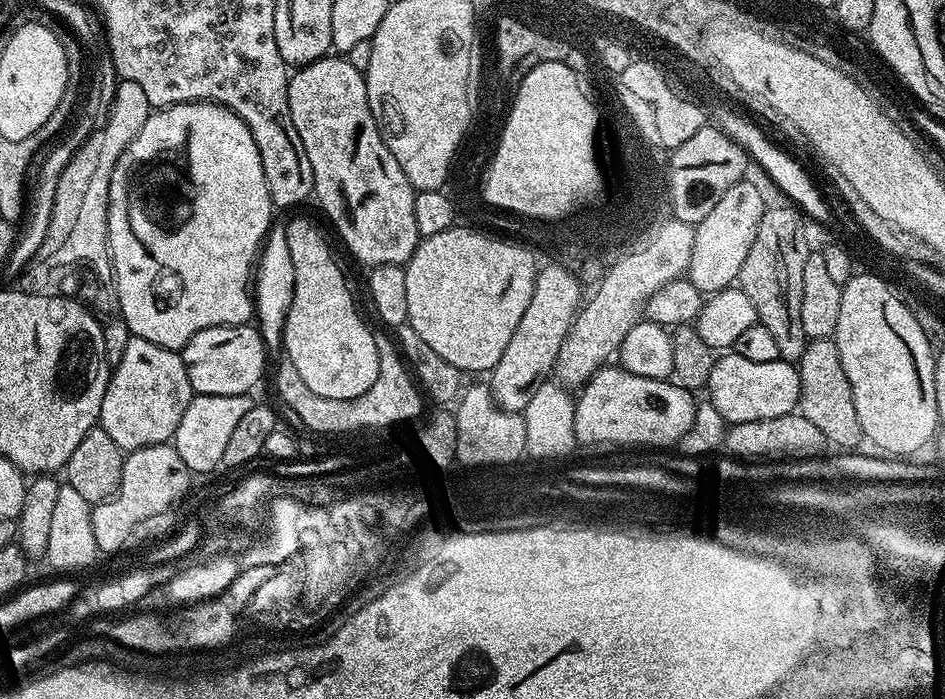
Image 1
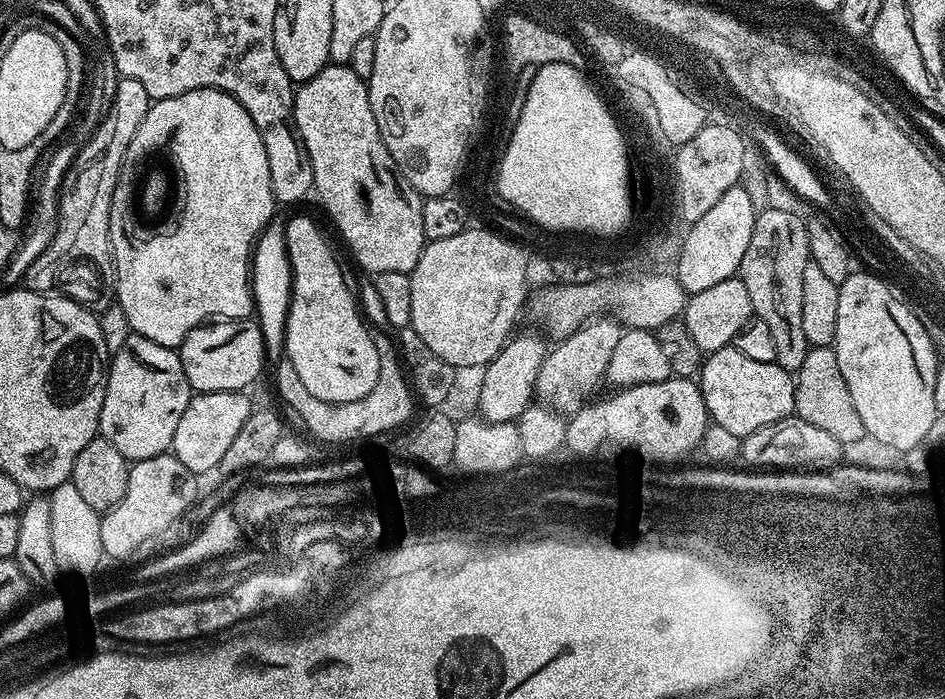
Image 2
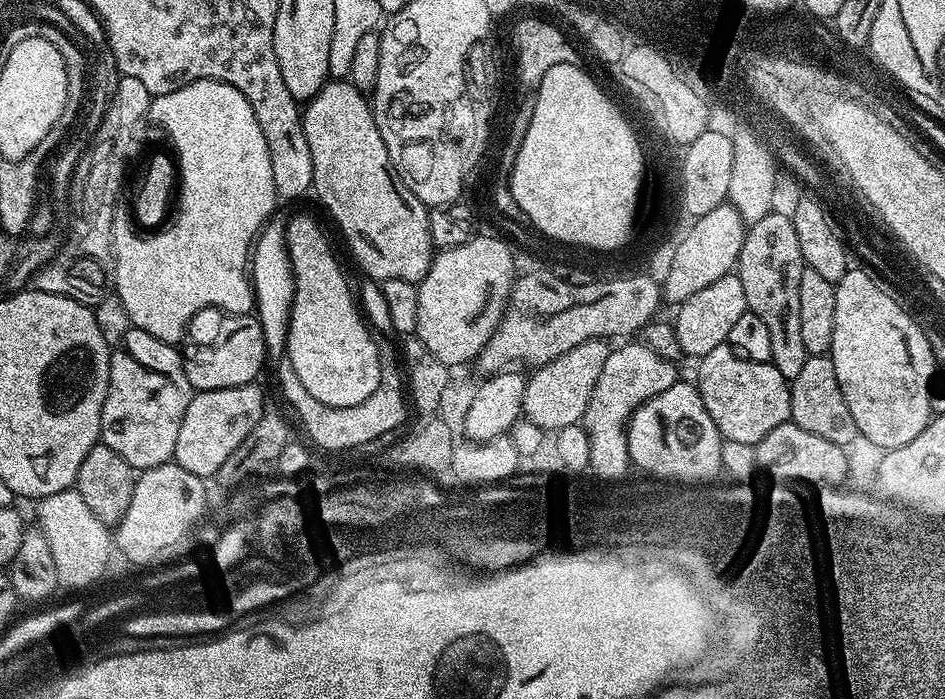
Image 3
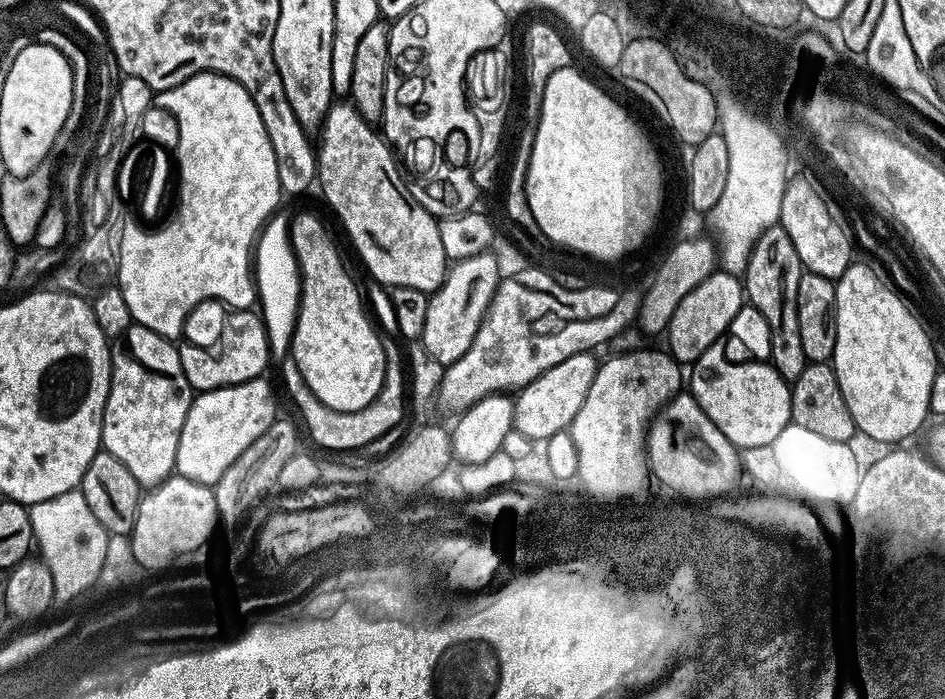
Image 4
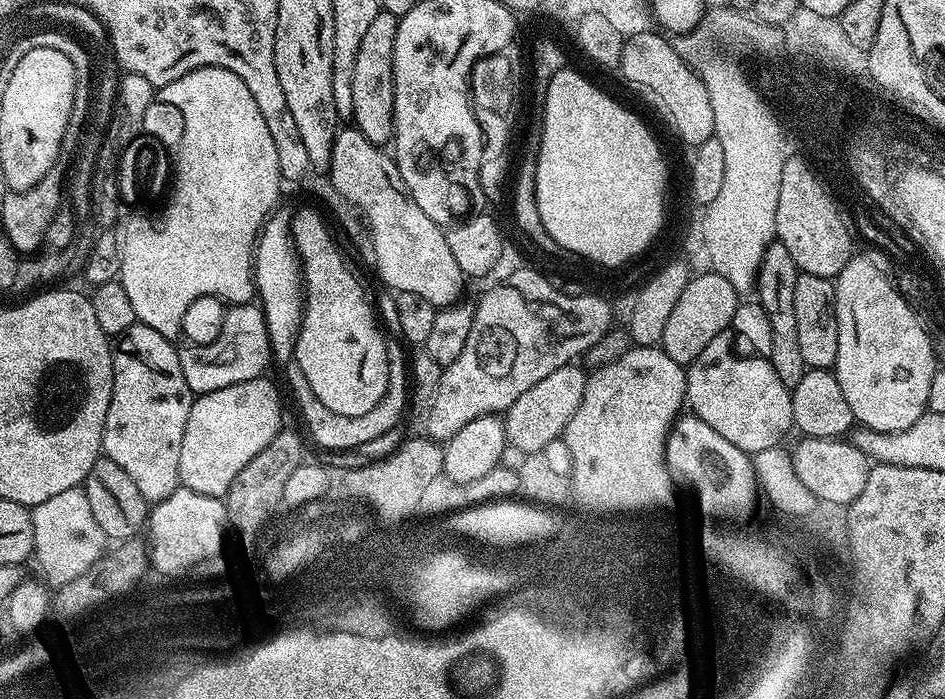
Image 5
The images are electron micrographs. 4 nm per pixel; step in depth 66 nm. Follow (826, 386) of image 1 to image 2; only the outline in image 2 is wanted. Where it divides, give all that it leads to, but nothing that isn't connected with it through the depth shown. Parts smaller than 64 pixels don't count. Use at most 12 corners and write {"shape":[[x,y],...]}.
{"shape":[[835,347],[794,374],[799,419],[841,446],[865,439]]}

